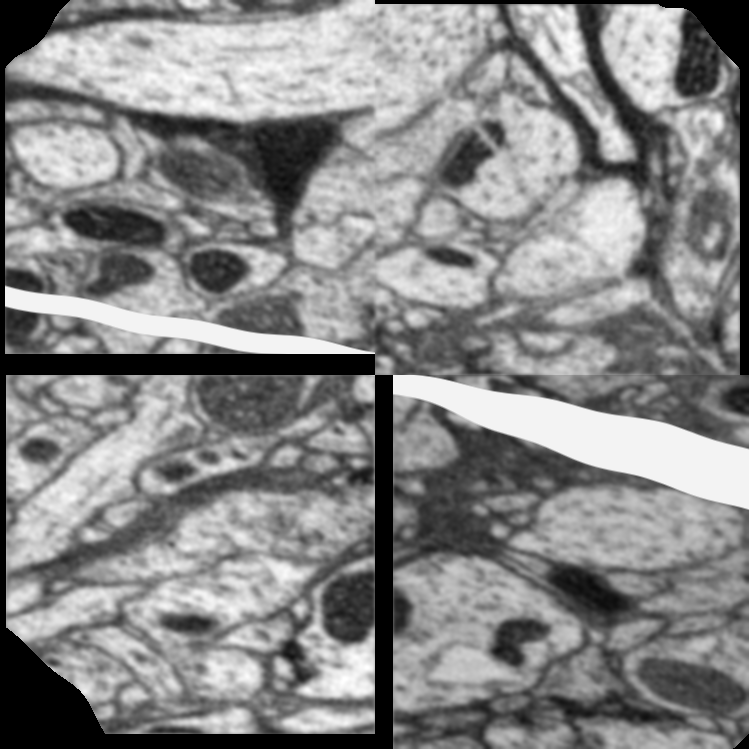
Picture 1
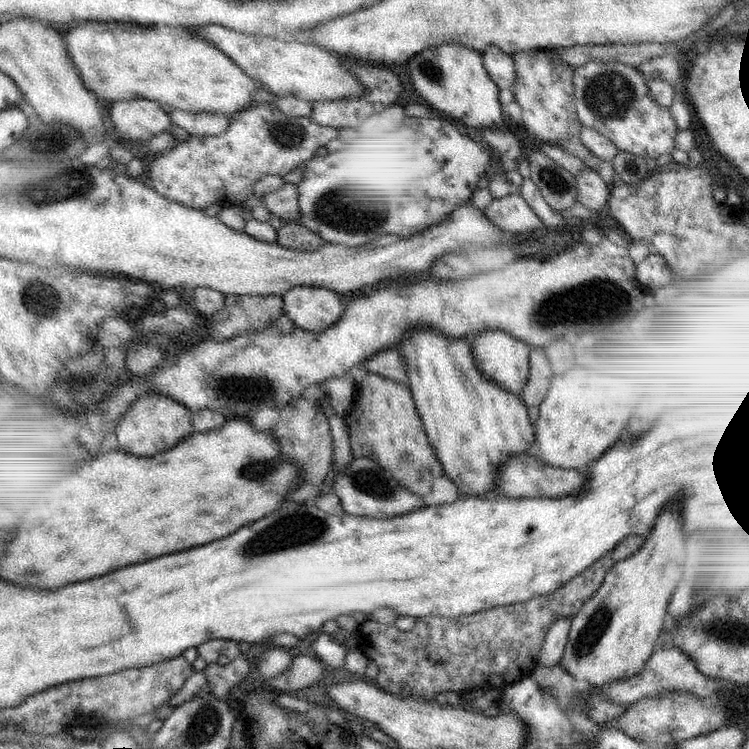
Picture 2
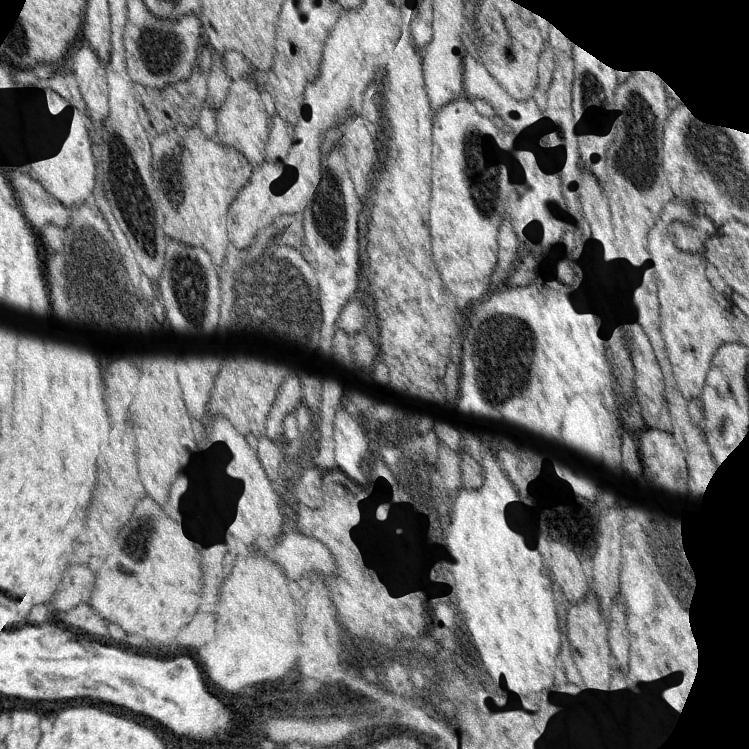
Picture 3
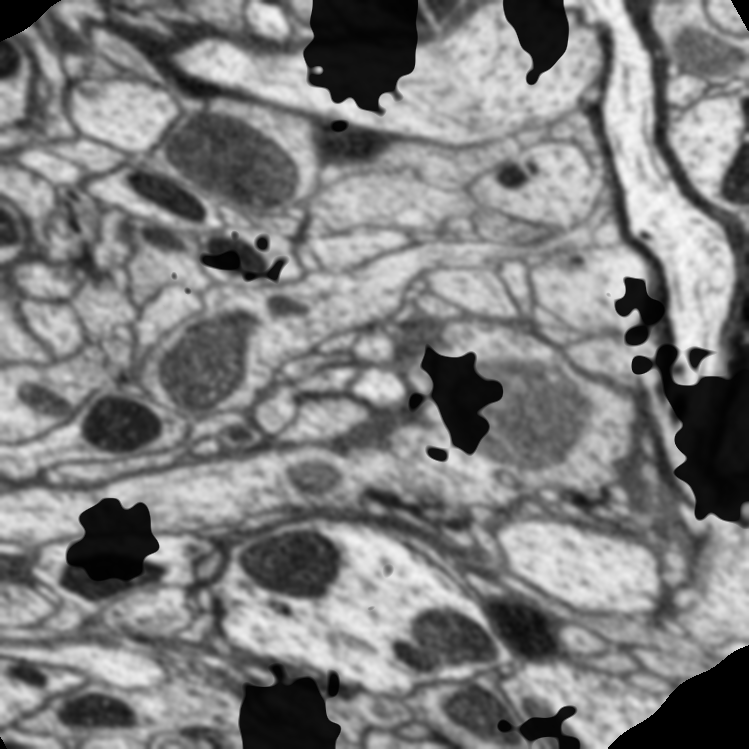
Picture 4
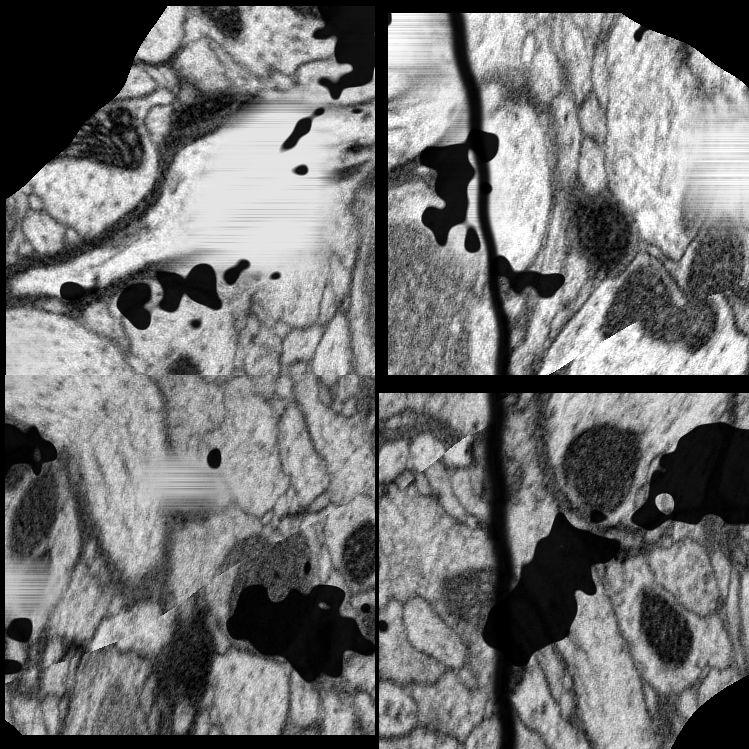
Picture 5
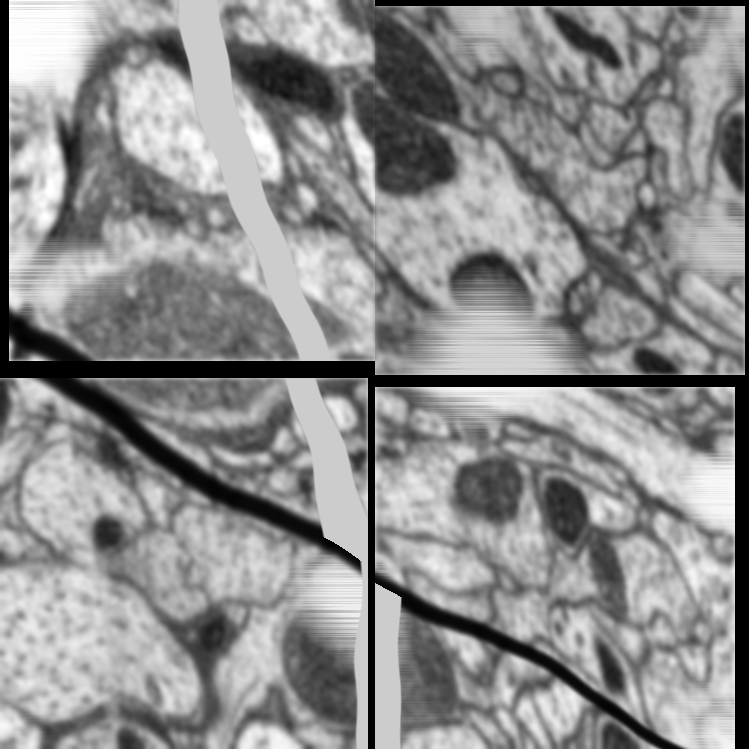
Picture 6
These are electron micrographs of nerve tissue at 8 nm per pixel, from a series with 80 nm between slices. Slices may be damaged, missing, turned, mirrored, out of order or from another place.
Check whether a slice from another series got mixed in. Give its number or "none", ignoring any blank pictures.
2

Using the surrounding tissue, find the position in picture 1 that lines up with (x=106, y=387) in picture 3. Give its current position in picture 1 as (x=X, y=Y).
(x=360, y=111)

